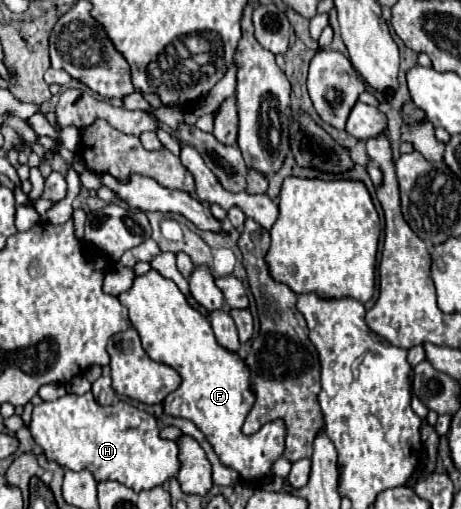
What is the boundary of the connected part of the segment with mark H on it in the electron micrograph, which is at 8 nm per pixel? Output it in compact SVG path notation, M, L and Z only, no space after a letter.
M91 392L83 396L65 394L59 400L33 408L29 432L47 460L57 460L59 466L75 472L89 470L97 482L115 480L135 492L161 486L165 480L177 476L179 470L177 444L159 436L151 414L137 410L125 400L101 406L93 400Z

